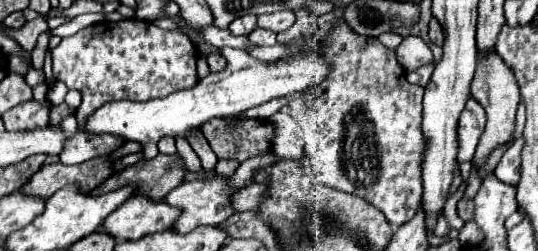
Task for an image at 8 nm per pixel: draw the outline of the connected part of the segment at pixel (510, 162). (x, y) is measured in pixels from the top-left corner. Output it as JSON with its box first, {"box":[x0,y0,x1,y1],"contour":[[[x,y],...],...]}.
{"box":[494,144,522,186],"contour":[[[516,144],[516,148],[508,148],[506,154],[502,156],[502,160],[498,162],[494,176],[500,178],[500,182],[506,182],[510,186],[518,186],[520,170],[522,170],[520,168],[520,164],[522,164],[520,150],[522,150],[522,144]]]}

